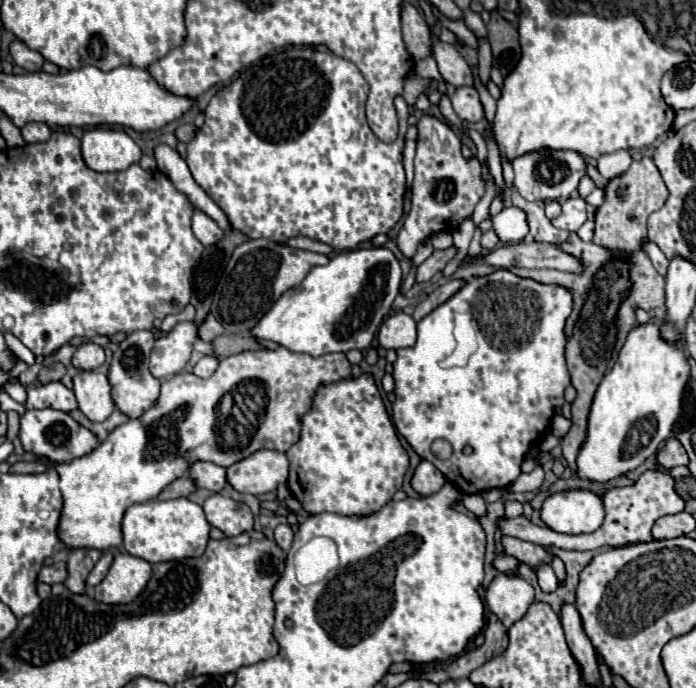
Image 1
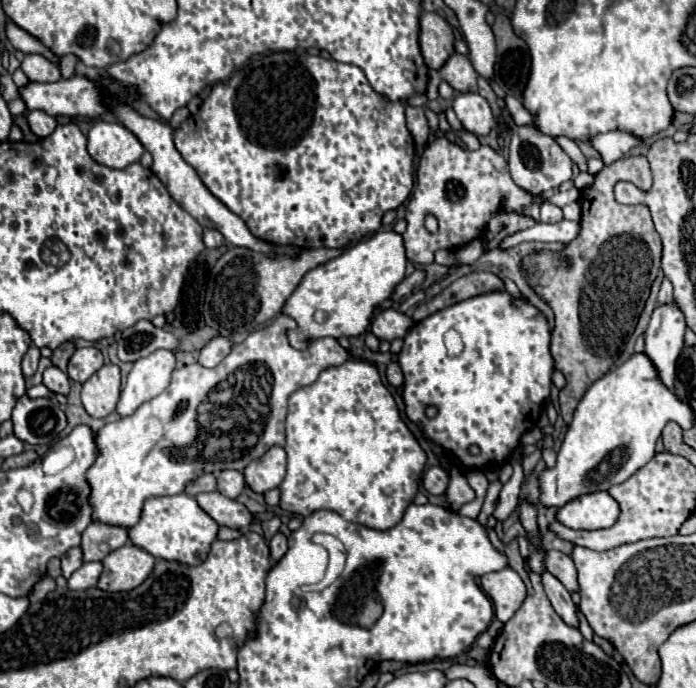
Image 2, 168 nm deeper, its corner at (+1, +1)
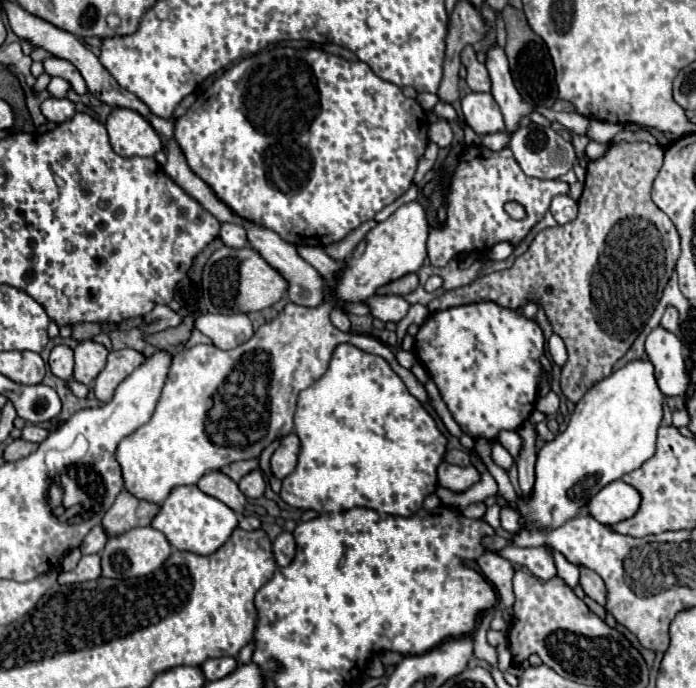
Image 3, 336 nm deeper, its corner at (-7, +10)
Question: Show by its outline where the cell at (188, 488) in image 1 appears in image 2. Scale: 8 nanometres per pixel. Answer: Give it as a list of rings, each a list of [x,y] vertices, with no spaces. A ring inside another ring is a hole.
[[[205,474],[205,476],[189,482],[185,488],[185,492],[189,496],[197,496],[201,492],[213,492],[213,490],[217,490],[217,476],[215,474]]]

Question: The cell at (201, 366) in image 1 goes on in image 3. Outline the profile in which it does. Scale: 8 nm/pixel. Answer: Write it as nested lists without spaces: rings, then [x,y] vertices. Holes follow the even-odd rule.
[[[243,313],[235,315],[203,315],[195,327],[207,335],[219,349],[235,349],[253,337],[251,321]]]

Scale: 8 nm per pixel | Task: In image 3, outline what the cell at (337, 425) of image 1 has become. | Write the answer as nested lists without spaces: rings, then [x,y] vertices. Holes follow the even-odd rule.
[[[339,345],[333,351],[327,373],[299,393],[295,435],[301,441],[299,461],[295,471],[283,479],[281,499],[291,507],[313,509],[317,513],[367,507],[397,517],[413,515],[423,507],[423,499],[437,487],[435,469],[447,445],[433,417],[407,391],[405,383],[387,361],[353,345]]]

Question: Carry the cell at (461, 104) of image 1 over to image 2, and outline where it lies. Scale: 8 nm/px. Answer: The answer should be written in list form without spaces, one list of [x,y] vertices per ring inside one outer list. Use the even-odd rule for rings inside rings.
[[[457,94],[453,100],[453,110],[467,132],[487,136],[495,128],[495,116],[481,94]]]

